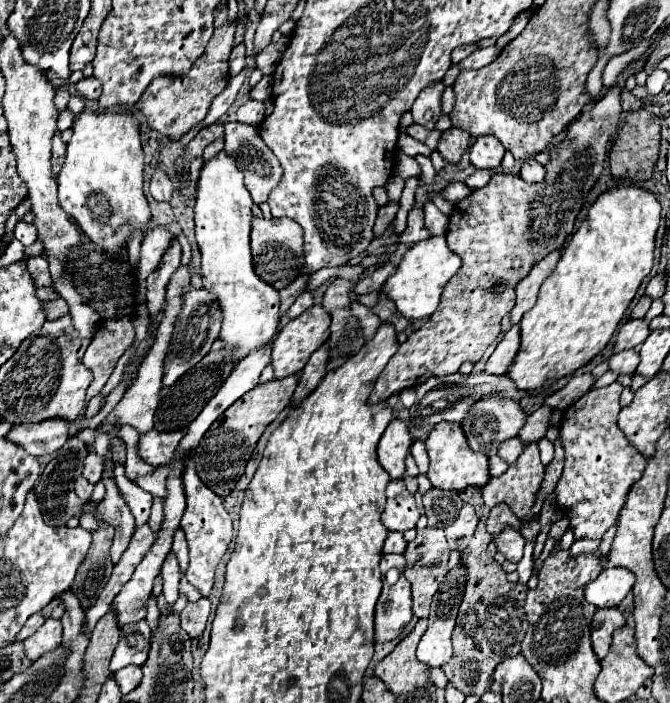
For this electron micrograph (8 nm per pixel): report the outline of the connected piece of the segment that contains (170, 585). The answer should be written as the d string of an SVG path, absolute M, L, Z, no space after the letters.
M173 553L165 559L165 563L161 567L161 575L163 575L163 597L167 601L167 607L161 609L161 619L167 619L171 615L173 603L179 597L179 577L181 577L179 563L177 563Z

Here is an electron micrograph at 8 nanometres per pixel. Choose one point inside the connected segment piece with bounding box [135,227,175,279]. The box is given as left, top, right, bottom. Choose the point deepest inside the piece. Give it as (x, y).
(157, 240)

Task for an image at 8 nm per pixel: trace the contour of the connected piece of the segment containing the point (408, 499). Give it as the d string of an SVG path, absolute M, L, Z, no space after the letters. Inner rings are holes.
M401 479L391 481L387 485L387 505L385 505L381 519L389 531L403 533L403 531L415 527L415 523L419 519L419 511L417 511L413 495L405 489L405 483Z

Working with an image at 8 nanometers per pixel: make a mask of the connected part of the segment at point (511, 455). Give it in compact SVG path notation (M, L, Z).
M519 437L517 439L509 439L509 443L503 443L501 447L499 447L499 457L501 459L505 459L509 465L513 465L515 461L517 461L517 457L525 451L525 447L527 447L527 443L525 441L521 441Z

